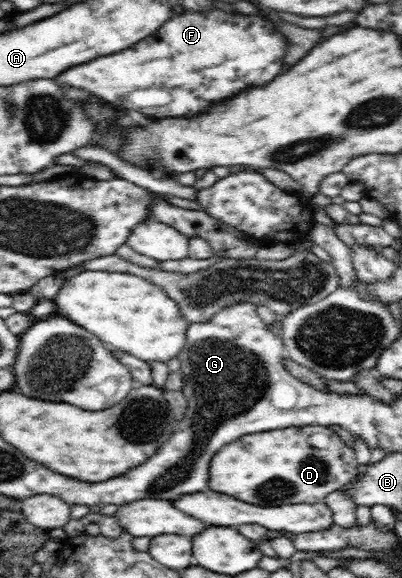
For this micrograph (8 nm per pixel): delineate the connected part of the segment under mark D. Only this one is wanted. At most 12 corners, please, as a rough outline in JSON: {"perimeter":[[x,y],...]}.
{"perimeter":[[309,425],[218,450],[207,489],[259,507],[324,503],[355,450]]}

